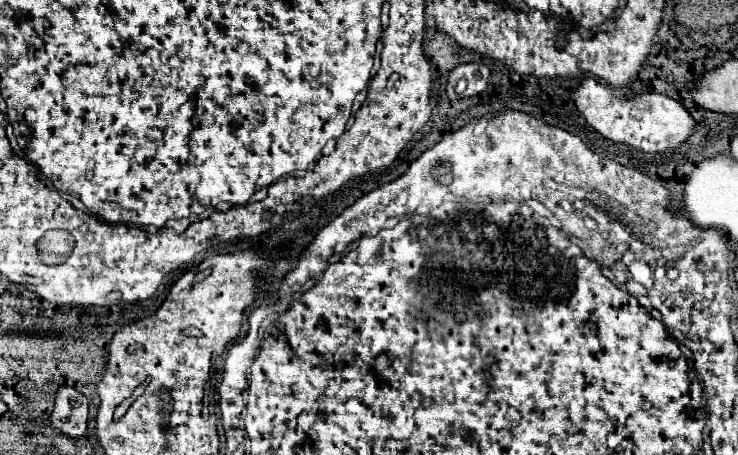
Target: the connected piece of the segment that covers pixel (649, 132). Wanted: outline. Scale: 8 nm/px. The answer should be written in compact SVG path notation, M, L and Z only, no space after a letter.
M587 77L573 91L573 99L577 109L587 119L587 123L593 129L597 129L605 139L611 139L613 143L631 145L645 153L663 153L663 151L679 147L693 135L697 125L691 111L683 103L667 95L649 93L649 95L639 95L633 99L621 99L621 97L615 97L613 89L597 83L591 77Z

